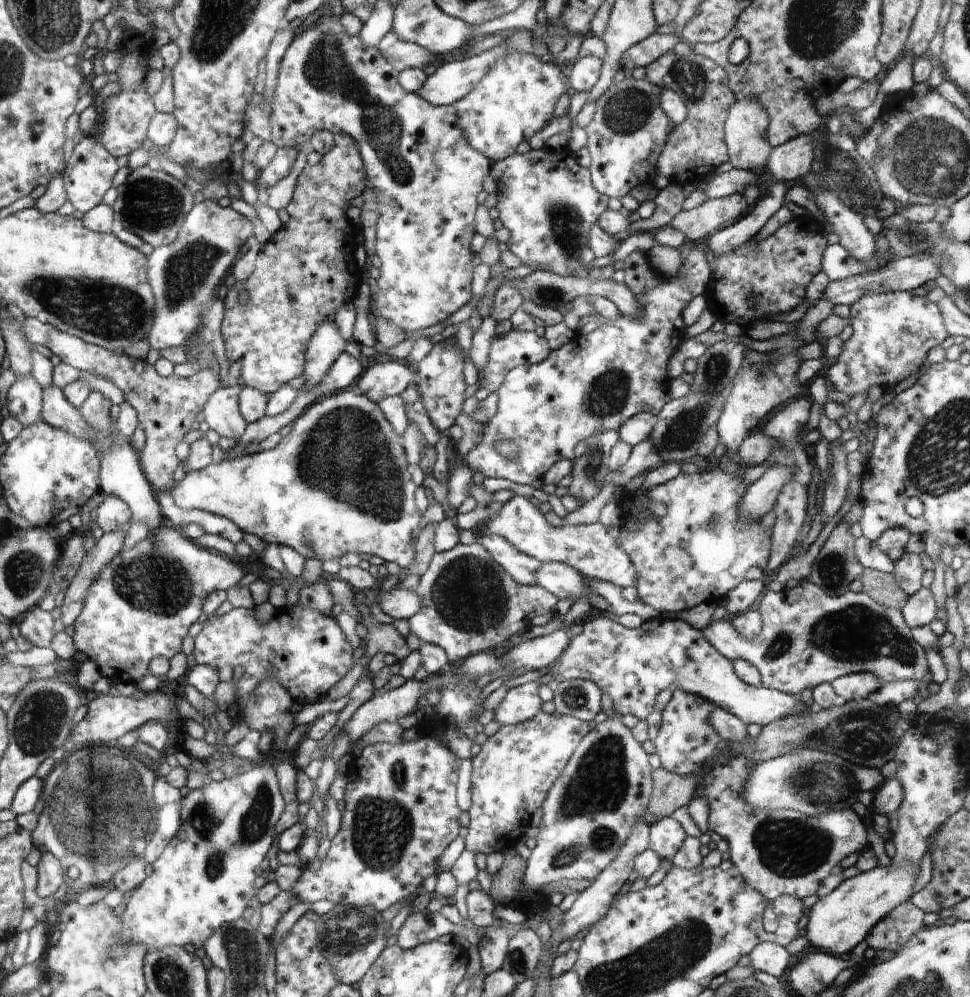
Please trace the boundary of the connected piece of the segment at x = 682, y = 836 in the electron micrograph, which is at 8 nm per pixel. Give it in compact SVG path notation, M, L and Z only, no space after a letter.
M672 817L661 818L649 828L649 849L665 860L671 860L682 847L687 835Z

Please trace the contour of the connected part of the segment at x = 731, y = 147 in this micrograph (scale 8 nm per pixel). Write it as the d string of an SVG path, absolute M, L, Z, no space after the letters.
M734 100L732 108L728 110L728 117L725 121L725 142L727 145L729 162L736 169L754 170L755 168L766 167L768 154L772 146L768 144L768 112L758 100Z

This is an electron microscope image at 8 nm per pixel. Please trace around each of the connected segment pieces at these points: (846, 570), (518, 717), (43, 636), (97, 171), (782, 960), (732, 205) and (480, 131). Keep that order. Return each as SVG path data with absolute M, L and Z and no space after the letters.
M840 523L824 545L818 556L816 562L812 564L812 572L808 576L808 581L816 584L827 596L841 596L849 591L850 584L859 579L865 573L865 569L860 565L854 552L854 537L849 532L849 524Z
M541 680L508 690L499 708L496 708L494 719L501 726L516 725L532 720L541 711L542 700L538 694Z
M34 608L18 622L18 626L27 646L50 647L50 640L54 638L54 620L50 612Z
M77 137L75 145L62 178L67 200L74 209L86 213L102 203L103 196L112 187L114 176L120 168L116 158L106 151L97 137Z
M760 942L750 952L750 964L754 969L761 970L777 979L791 966L791 958L784 947L776 942Z
M732 194L708 199L693 209L682 210L670 220L669 226L682 232L694 245L700 238L714 236L725 222L738 220L749 210L743 195Z
M518 51L498 58L488 74L457 103L453 103L462 132L469 144L494 162L508 159L520 142L530 138L554 118L558 98L568 90L568 78L555 62L542 62Z

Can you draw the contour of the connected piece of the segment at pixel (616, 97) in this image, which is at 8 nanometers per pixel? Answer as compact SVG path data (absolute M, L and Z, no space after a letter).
M630 77L608 86L602 92L602 96L596 100L594 116L586 126L585 132L587 135L586 149L592 160L588 170L592 185L599 194L620 200L628 195L632 188L650 183L658 174L656 164L671 132L670 120L660 106L660 94L662 94L662 88L656 84L652 84L647 79L637 80Z

